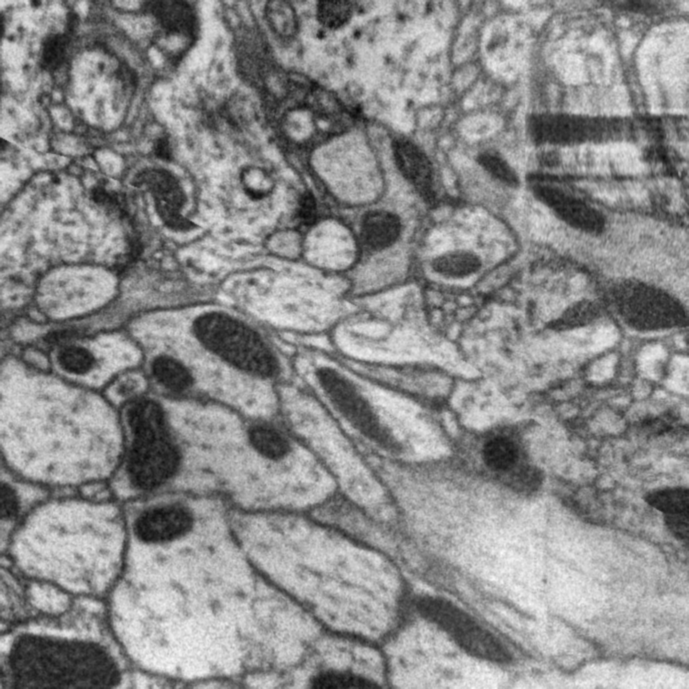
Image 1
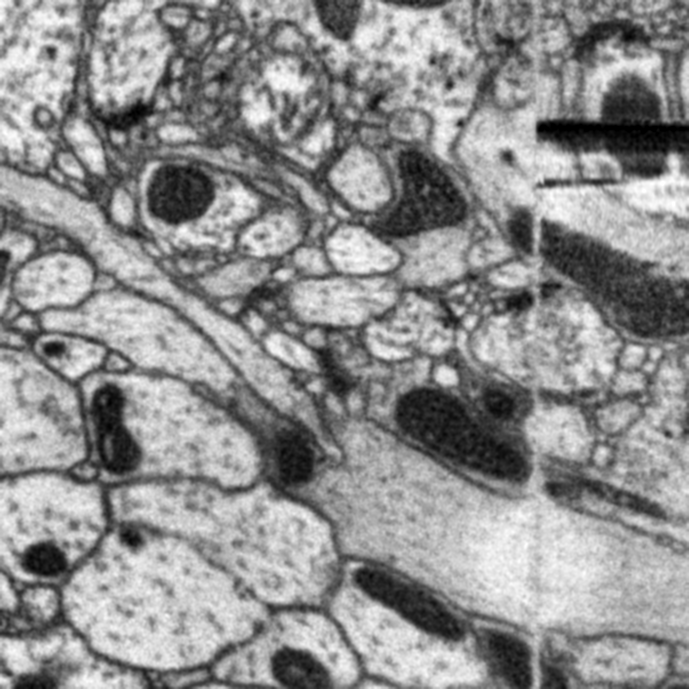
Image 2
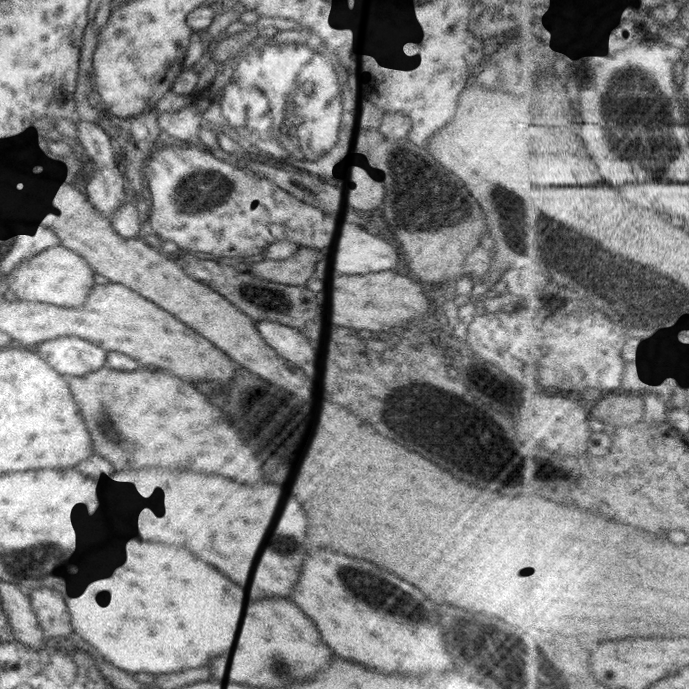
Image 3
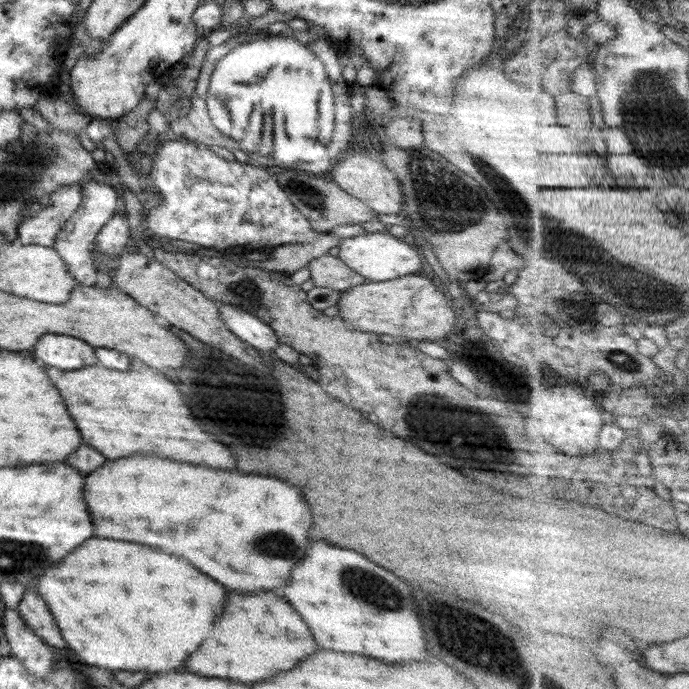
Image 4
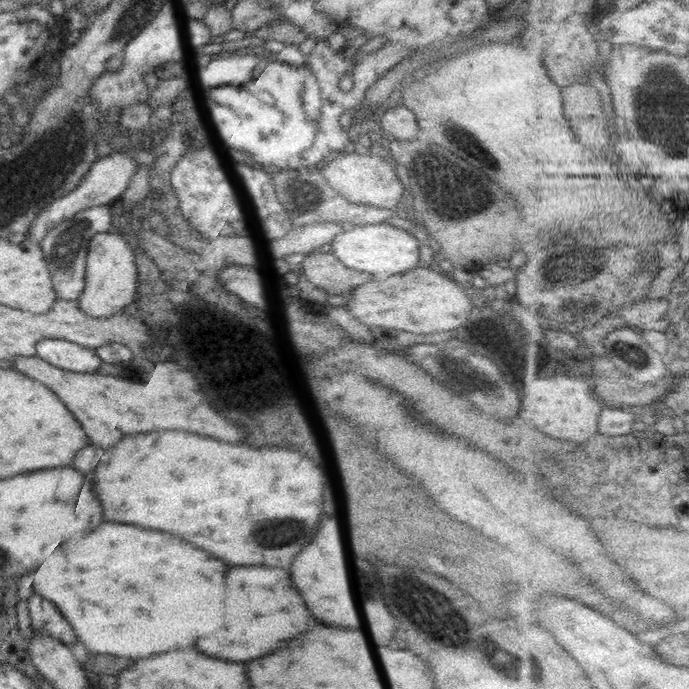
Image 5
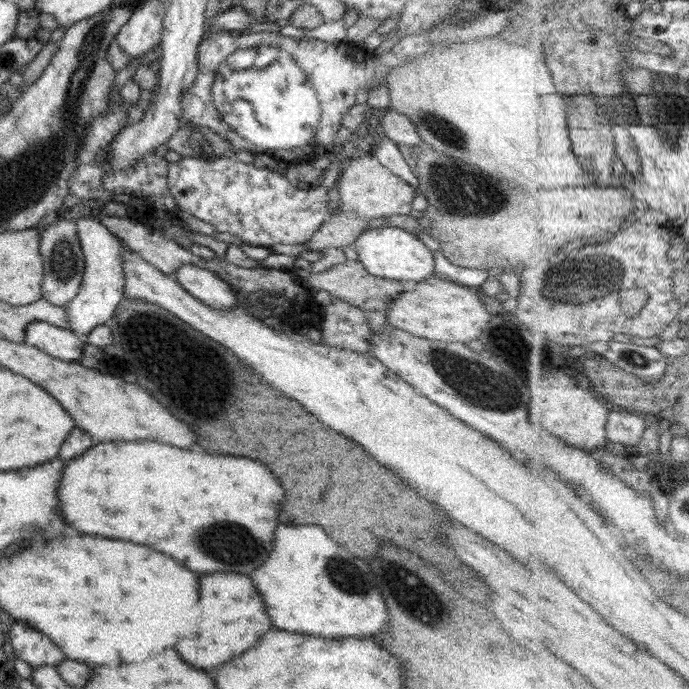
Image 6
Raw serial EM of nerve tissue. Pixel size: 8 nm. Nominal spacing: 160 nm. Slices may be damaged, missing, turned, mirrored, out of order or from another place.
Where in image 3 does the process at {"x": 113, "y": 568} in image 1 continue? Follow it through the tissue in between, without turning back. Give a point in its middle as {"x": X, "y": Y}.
{"x": 27, "y": 528}

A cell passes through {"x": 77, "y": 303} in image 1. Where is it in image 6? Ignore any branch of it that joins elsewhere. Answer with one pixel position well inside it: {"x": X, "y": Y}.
{"x": 10, "y": 267}

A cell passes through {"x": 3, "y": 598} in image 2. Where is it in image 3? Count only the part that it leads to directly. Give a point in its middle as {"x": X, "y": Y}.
{"x": 17, "y": 607}

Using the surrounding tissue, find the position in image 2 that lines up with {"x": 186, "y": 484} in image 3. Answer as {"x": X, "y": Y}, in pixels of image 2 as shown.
{"x": 173, "y": 481}

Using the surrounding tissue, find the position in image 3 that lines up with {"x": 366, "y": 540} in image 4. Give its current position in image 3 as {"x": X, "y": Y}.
{"x": 356, "y": 538}

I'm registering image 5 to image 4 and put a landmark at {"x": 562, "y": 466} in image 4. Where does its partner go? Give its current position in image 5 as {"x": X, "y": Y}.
{"x": 555, "y": 459}

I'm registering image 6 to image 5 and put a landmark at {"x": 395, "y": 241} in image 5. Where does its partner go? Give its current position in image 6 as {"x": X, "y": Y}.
{"x": 401, "y": 248}

